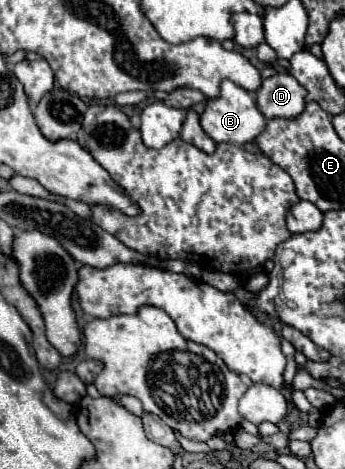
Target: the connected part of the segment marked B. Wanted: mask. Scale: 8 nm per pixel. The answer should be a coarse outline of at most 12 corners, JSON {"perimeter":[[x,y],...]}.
{"perimeter":[[223,80],[201,126],[217,144],[241,146],[263,132],[251,92]]}

